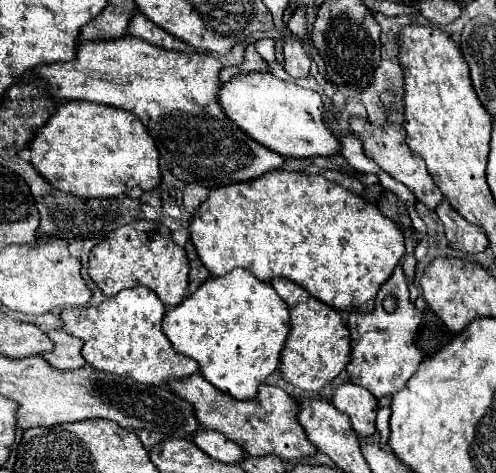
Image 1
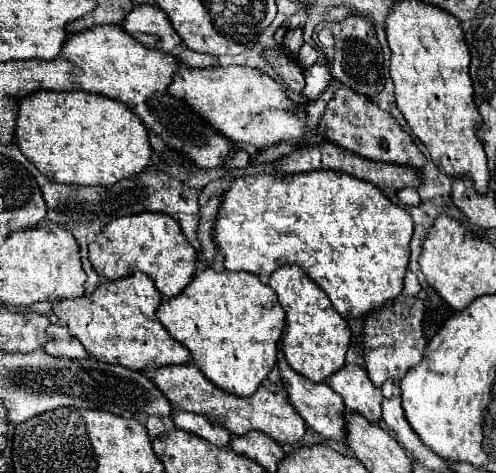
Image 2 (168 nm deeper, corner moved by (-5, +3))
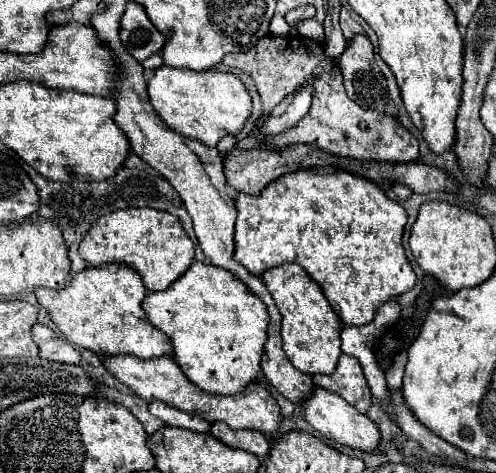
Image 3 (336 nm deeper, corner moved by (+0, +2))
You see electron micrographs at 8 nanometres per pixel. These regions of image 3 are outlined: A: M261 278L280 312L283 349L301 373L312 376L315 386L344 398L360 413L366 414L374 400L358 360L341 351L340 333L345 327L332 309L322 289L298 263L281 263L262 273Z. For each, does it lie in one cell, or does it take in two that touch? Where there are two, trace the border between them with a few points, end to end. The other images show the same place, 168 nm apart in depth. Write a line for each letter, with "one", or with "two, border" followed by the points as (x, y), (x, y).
A: two, border (343, 354), (338, 358), (330, 374), (316, 373), (312, 376)

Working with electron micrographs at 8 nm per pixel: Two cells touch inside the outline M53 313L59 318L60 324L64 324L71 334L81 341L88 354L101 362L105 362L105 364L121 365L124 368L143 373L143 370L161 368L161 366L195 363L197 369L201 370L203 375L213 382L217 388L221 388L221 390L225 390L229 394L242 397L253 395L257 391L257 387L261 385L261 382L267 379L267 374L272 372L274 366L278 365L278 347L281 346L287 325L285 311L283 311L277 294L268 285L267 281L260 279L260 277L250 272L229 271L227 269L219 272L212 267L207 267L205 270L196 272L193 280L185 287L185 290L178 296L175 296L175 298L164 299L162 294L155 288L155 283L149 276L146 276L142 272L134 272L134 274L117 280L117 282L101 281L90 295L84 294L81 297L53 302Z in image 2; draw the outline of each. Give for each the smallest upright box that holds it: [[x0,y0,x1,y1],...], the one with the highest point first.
[[157,267,287,397],[53,272,192,373]]

